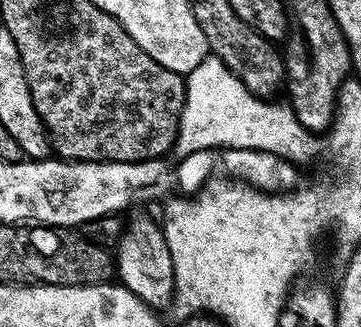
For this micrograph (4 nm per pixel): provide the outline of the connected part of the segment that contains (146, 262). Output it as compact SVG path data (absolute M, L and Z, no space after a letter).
M136 215L127 220L120 241L114 247L114 271L123 287L130 289L130 293L137 295L148 307L161 309L171 304L176 291L174 261L166 245L164 228L157 220L155 223L148 215Z

